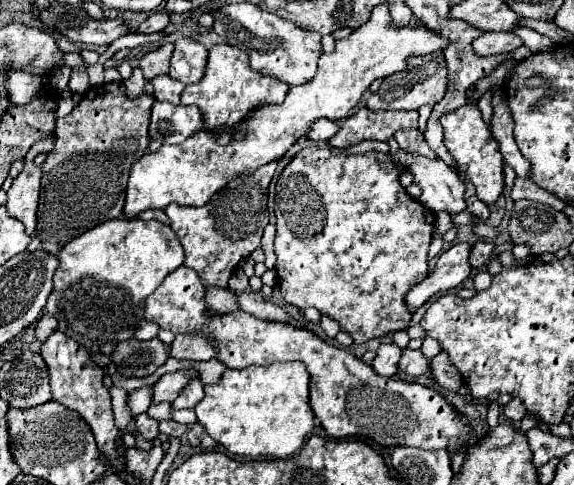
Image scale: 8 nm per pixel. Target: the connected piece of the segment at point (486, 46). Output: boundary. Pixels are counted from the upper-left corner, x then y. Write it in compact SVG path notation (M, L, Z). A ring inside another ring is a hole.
M482 33L474 43L474 53L480 57L488 55L498 55L498 53L510 53L518 47L522 47L522 39L516 33Z

